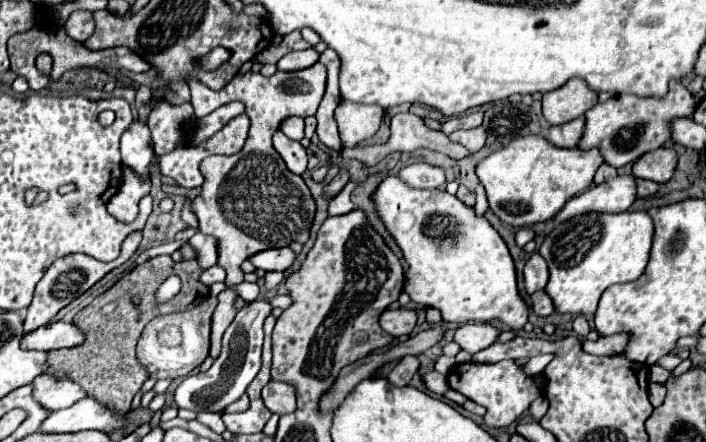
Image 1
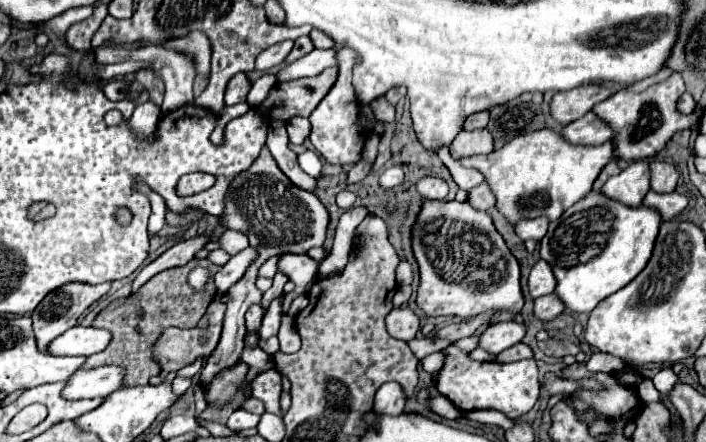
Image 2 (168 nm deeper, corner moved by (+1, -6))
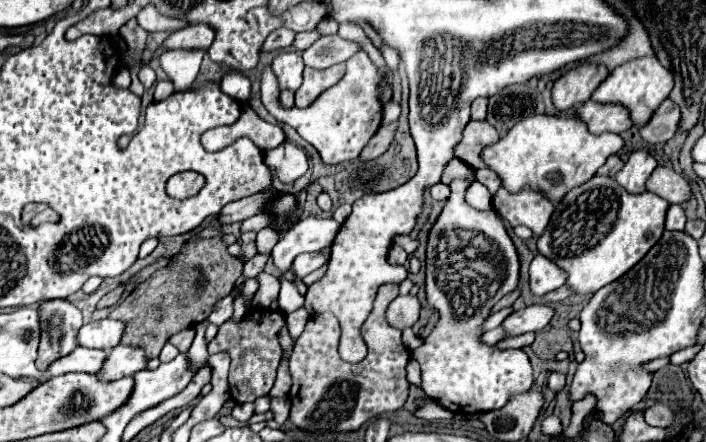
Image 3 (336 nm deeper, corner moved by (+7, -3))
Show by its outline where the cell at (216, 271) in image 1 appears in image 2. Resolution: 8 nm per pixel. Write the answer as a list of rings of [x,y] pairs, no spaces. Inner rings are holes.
[[[246,247],[244,251],[236,253],[216,275],[214,275],[214,283],[218,287],[220,293],[226,293],[234,283],[238,283],[238,279],[242,279],[242,275],[248,271],[248,267],[258,259],[258,249],[256,247]]]

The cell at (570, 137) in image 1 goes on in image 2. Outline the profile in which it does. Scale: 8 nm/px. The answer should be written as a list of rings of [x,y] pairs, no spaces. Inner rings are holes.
[[[588,111],[584,117],[568,123],[562,129],[562,135],[574,145],[602,145],[614,139],[616,133],[606,121],[602,121],[592,111]]]

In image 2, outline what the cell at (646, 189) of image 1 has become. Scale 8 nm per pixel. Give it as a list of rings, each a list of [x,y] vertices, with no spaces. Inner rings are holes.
[[[648,191],[646,199],[642,203],[652,209],[658,209],[662,213],[662,219],[670,221],[670,219],[676,219],[680,215],[680,211],[684,211],[688,207],[688,197],[680,195],[676,191],[670,195],[658,195],[654,191]]]

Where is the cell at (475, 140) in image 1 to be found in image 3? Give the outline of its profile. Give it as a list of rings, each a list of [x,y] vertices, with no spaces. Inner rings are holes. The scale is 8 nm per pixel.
[[[468,122],[462,134],[460,144],[454,148],[454,156],[472,166],[474,170],[484,168],[484,162],[480,158],[480,152],[484,146],[496,144],[498,132],[488,122]]]

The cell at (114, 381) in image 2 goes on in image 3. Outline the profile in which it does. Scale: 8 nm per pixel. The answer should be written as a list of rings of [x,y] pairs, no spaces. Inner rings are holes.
[[[116,346],[110,350],[108,360],[104,360],[104,368],[100,368],[100,380],[116,380],[124,376],[132,376],[134,372],[146,368],[146,356],[138,348]]]

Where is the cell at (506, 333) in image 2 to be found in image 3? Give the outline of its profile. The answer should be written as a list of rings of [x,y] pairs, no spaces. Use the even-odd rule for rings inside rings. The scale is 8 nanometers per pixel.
[[[536,304],[536,306],[526,306],[522,310],[512,312],[504,322],[502,328],[506,336],[518,336],[526,332],[540,332],[542,328],[548,326],[554,310],[546,304]]]

